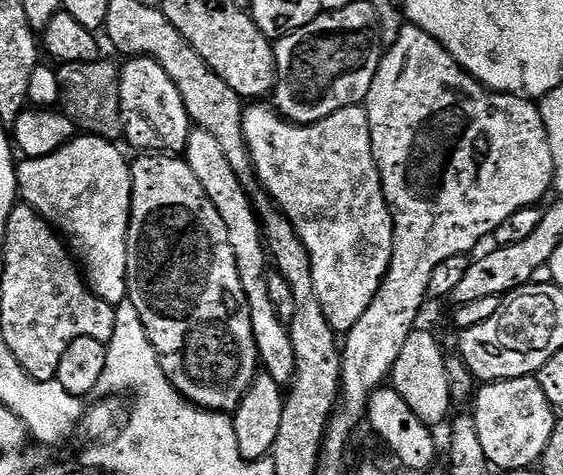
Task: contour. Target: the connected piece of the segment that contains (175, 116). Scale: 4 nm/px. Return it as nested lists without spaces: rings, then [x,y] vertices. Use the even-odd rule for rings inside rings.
[[[133,56],[123,61],[120,73],[120,111],[124,121],[124,136],[140,154],[180,154],[188,144],[186,159],[194,174],[198,174],[198,182],[226,222],[226,230],[230,234],[230,242],[234,246],[234,256],[238,262],[238,274],[242,278],[244,293],[250,306],[254,338],[258,346],[260,364],[263,371],[276,379],[282,386],[291,385],[296,379],[296,355],[289,325],[280,321],[276,313],[276,304],[268,297],[268,280],[264,277],[264,260],[266,264],[266,245],[262,239],[260,221],[248,193],[240,185],[234,166],[230,166],[230,158],[226,158],[226,150],[218,143],[214,134],[205,128],[194,127],[188,119],[188,111],[182,102],[182,94],[178,94],[178,86],[162,70],[158,61],[149,56]]]

